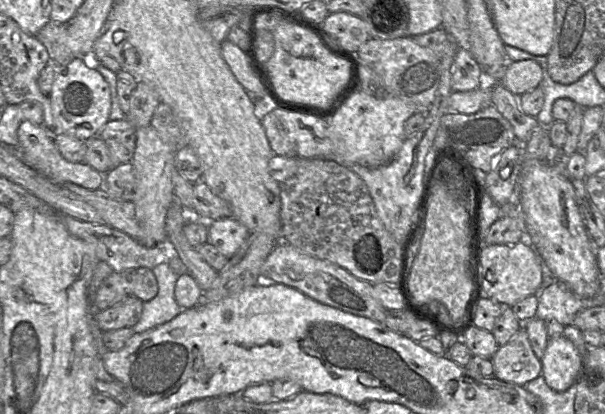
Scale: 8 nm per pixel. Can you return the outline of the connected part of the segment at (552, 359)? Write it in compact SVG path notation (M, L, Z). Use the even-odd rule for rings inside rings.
M564 335L549 339L543 357L542 376L547 385L563 392L570 388L583 374L583 356Z

